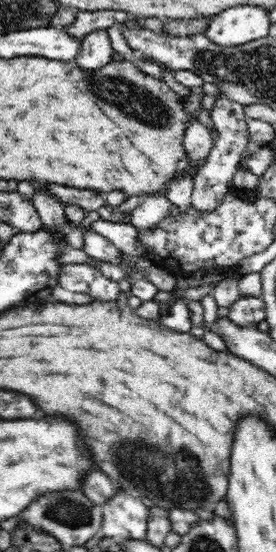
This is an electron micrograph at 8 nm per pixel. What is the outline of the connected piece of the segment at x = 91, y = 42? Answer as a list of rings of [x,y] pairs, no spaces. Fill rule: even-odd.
[[[99,28],[89,32],[80,40],[80,48],[75,56],[75,63],[87,70],[101,69],[112,62],[113,50],[109,36],[110,28]]]

